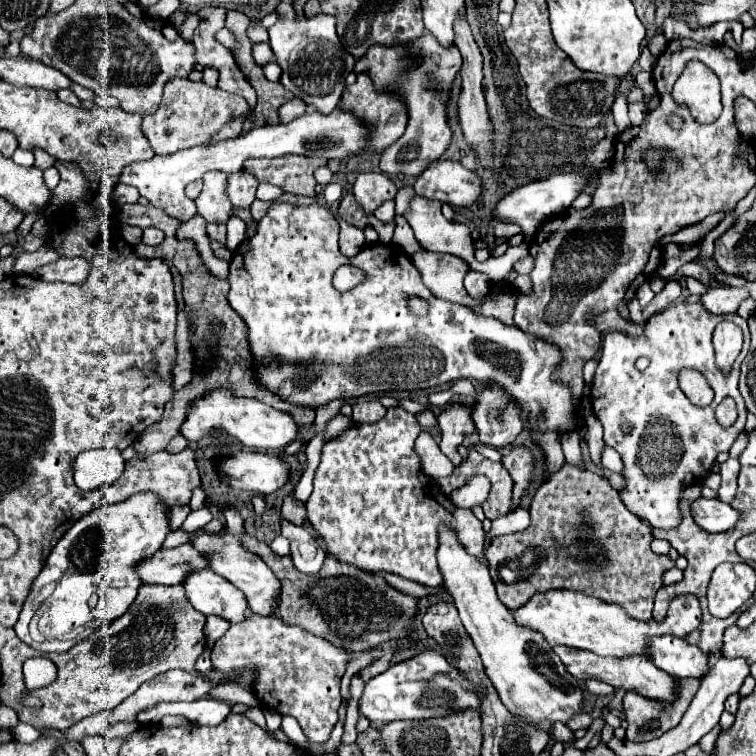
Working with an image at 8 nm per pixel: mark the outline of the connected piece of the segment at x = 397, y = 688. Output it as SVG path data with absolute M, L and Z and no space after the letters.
M437 650L423 652L371 678L359 698L359 714L365 716L377 728L393 720L435 718L463 708L479 710L479 694L471 686L471 682L467 682L455 668L451 668L449 662Z

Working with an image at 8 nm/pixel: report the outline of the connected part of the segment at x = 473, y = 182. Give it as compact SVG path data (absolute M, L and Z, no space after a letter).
M437 160L415 182L415 192L451 206L471 206L483 196L481 180L461 162Z

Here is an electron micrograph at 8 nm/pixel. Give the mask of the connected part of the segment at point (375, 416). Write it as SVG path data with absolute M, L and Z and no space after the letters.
M359 400L353 404L353 422L355 424L375 424L385 416L385 406L379 400Z

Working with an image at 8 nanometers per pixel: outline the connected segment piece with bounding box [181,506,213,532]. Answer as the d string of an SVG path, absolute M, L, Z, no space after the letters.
M203 506L203 508L199 508L199 510L193 510L189 516L187 516L187 520L183 522L183 530L185 532L197 532L197 530L201 530L207 522L211 522L213 520L213 516L211 516L211 512L209 512L209 508L207 506Z

